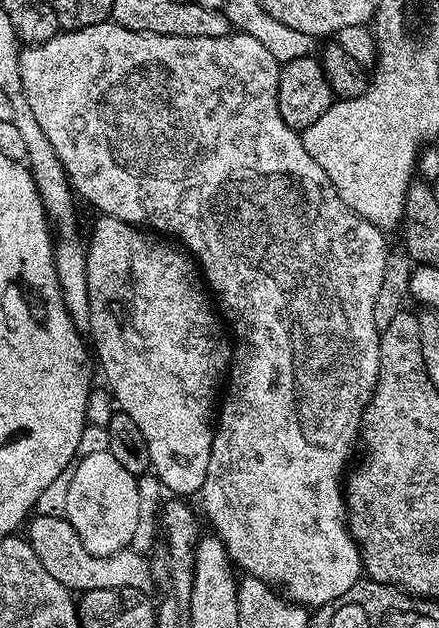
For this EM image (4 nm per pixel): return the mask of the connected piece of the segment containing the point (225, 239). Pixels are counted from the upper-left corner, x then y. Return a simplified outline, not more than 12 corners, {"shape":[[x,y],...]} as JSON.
{"shape":[[253,35],[20,52],[72,190],[233,334],[203,513],[244,574],[365,573],[345,470],[384,230]]}

